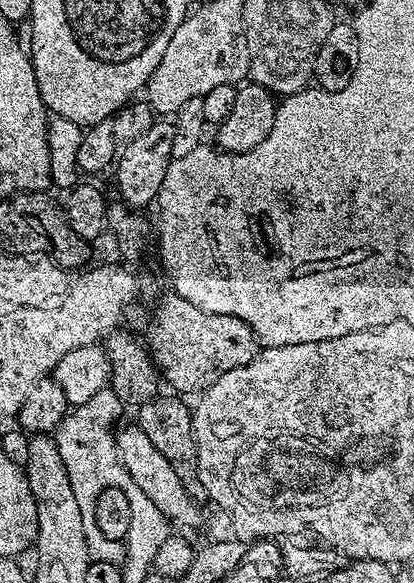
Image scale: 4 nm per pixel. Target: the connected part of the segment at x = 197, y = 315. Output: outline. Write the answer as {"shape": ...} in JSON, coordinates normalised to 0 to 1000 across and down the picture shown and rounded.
{"shape":[[[471,516],[454,523],[449,535],[435,528],[435,539],[444,539],[444,593],[391,593],[406,600],[362,602],[403,660],[408,655],[435,669],[464,669],[483,660],[490,664],[585,624],[604,624],[618,609],[621,580],[585,549],[553,539],[498,542],[498,532]]]}

